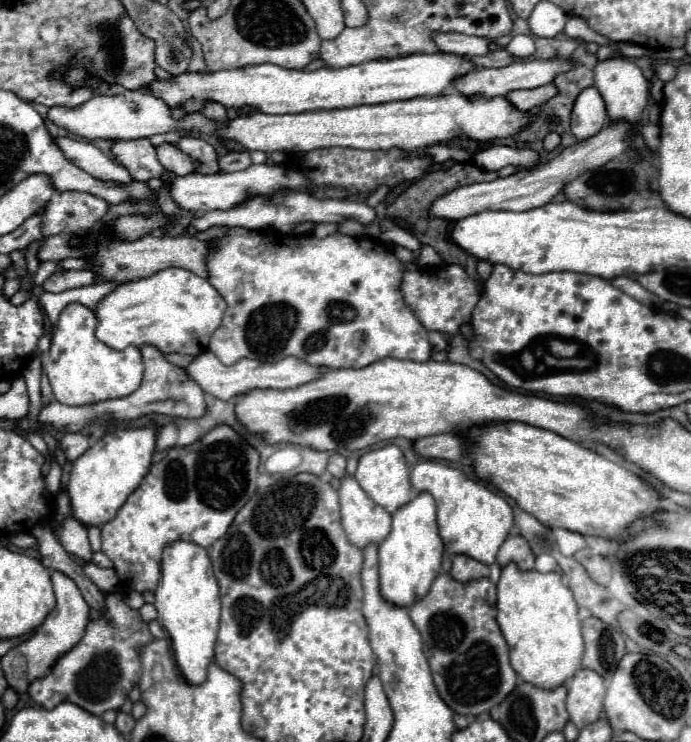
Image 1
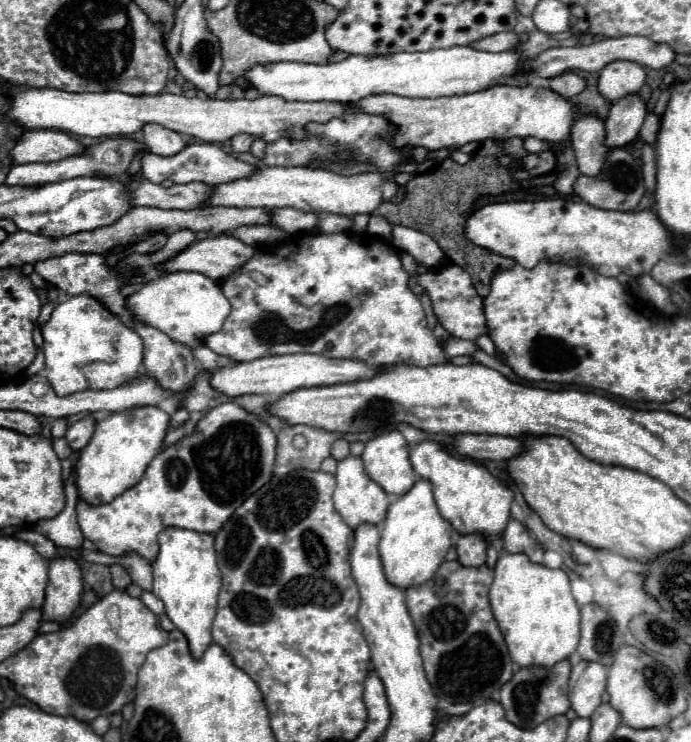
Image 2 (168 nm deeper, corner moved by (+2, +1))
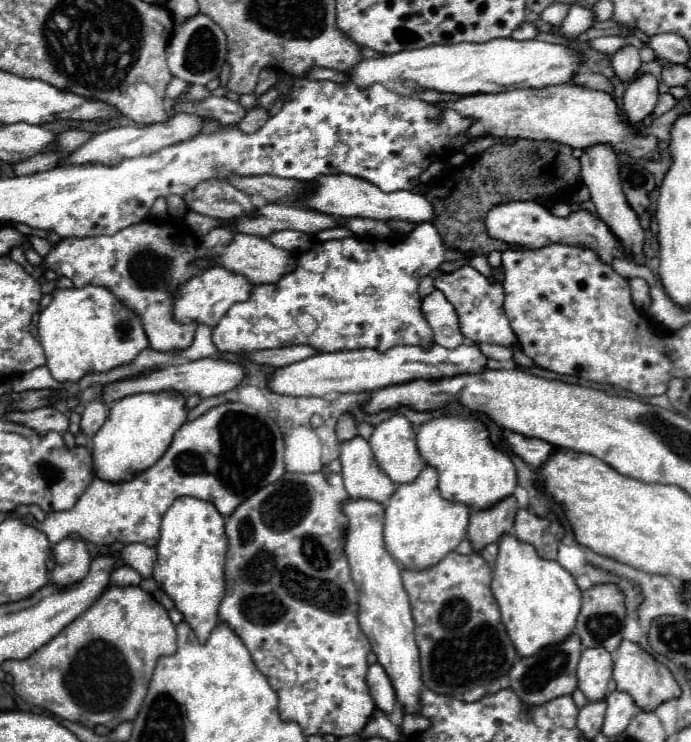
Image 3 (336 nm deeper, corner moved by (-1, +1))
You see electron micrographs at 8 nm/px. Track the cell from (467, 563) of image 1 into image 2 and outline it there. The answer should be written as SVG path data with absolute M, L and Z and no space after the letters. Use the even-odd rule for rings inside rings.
M480 534L460 536L456 540L458 562L464 566L484 566L486 564L486 540Z

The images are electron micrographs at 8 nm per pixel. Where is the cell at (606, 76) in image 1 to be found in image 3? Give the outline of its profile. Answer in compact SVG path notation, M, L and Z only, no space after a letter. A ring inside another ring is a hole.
M623 46L613 54L611 64L621 80L633 80L639 72L639 66L641 66L639 50L635 46Z

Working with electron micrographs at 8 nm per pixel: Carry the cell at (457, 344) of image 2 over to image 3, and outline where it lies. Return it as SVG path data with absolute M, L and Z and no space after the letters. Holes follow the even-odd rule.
M479 344L481 352L487 356L487 358L493 358L493 360L511 360L513 358L513 350L507 348L507 346L495 346L495 344Z

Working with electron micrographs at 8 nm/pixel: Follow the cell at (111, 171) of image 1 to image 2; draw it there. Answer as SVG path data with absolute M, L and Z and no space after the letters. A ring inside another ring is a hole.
M26 130L14 150L12 158L16 164L28 162L56 162L68 156L84 156L86 148L66 132L58 130Z

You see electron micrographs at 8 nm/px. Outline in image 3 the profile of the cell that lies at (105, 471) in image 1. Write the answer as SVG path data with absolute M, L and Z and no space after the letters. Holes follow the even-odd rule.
M141 392L139 396L125 396L123 400L115 400L111 404L109 418L105 420L103 428L93 438L93 462L95 462L95 476L109 480L109 482L123 482L133 478L137 472L147 470L163 452L169 448L173 434L187 422L187 406L185 396L179 392Z

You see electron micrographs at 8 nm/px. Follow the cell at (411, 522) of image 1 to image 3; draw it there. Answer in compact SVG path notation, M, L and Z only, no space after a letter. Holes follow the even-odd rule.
M427 466L411 484L399 484L393 496L383 504L383 530L389 554L407 570L435 566L453 552L467 534L471 508L461 502L449 502L439 494L437 472Z

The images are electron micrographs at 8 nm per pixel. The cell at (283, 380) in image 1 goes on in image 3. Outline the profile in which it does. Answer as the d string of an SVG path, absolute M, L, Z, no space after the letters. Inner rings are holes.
M475 342L461 344L459 348L439 348L433 344L431 348L423 346L393 346L385 352L363 348L349 352L321 352L303 362L295 362L291 366L275 368L269 374L267 386L277 394L287 396L325 396L331 392L373 392L379 388L405 384L411 380L441 380L459 374L481 374L487 368L487 356L479 350Z

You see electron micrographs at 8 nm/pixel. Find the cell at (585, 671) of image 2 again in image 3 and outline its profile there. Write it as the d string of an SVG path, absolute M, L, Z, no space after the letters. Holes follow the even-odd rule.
M585 648L577 666L577 680L579 688L583 690L589 702L603 700L608 693L609 680L613 680L613 666L615 658L613 652L605 648Z

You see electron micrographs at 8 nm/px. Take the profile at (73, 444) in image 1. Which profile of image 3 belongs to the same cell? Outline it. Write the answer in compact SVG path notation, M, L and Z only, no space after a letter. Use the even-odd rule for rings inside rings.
M101 400L89 402L81 414L81 430L85 432L85 436L91 438L103 426L107 414L109 414L109 406L105 402Z

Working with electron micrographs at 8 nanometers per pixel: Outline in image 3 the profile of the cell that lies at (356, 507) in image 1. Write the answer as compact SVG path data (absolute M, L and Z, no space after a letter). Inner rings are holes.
M355 436L339 444L343 482L351 498L369 498L385 504L395 492L395 482L379 468L365 438Z

